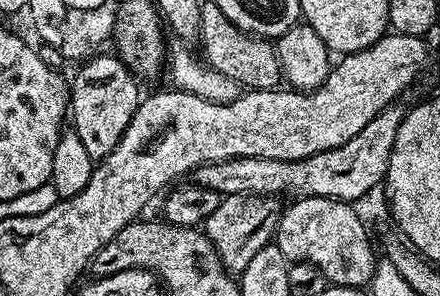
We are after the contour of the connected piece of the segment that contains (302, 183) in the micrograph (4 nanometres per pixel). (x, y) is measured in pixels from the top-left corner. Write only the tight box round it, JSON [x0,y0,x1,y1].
[191,103,407,203]

